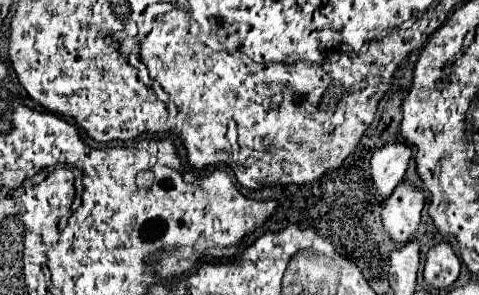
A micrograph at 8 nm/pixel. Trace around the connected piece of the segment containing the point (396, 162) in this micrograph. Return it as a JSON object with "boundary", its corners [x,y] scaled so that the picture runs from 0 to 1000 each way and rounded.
{"boundary":[[[816,481],[791,502],[775,536],[775,603],[783,617],[791,671],[808,671],[825,631],[841,610],[854,542],[858,495],[850,481]]]}

